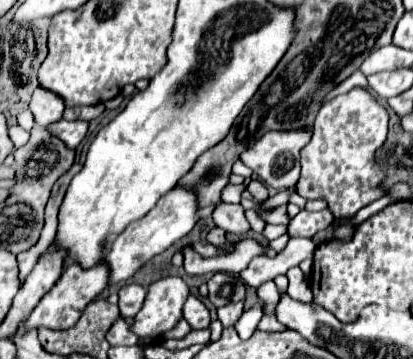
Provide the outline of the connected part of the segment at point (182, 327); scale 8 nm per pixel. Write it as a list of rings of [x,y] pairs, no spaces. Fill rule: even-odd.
[[[181,319],[177,323],[177,326],[175,326],[173,330],[166,332],[163,337],[166,339],[170,338],[180,339],[183,338],[185,335],[187,335],[191,330],[192,329],[188,324],[188,322],[185,319]]]

